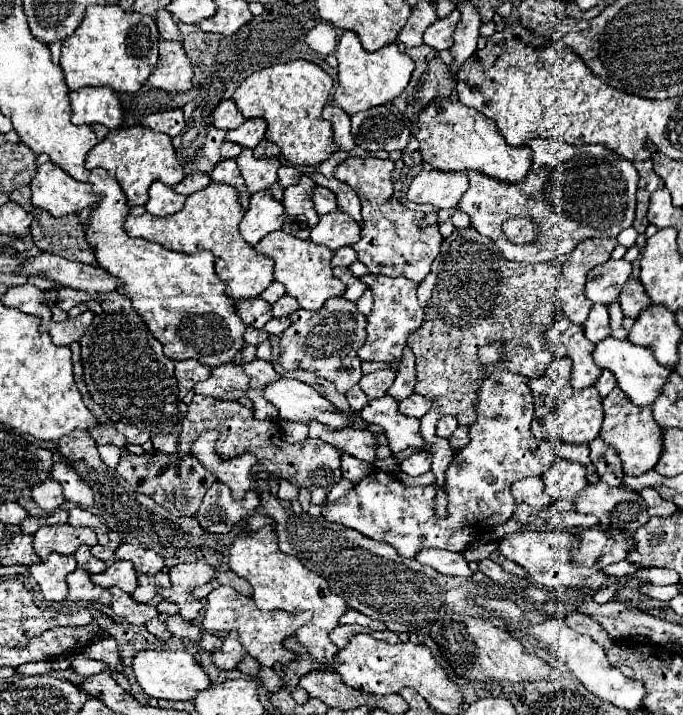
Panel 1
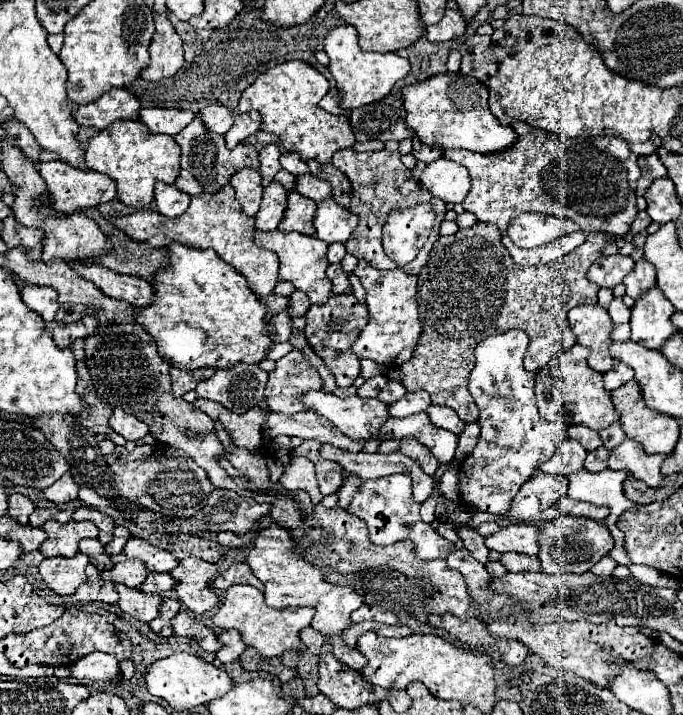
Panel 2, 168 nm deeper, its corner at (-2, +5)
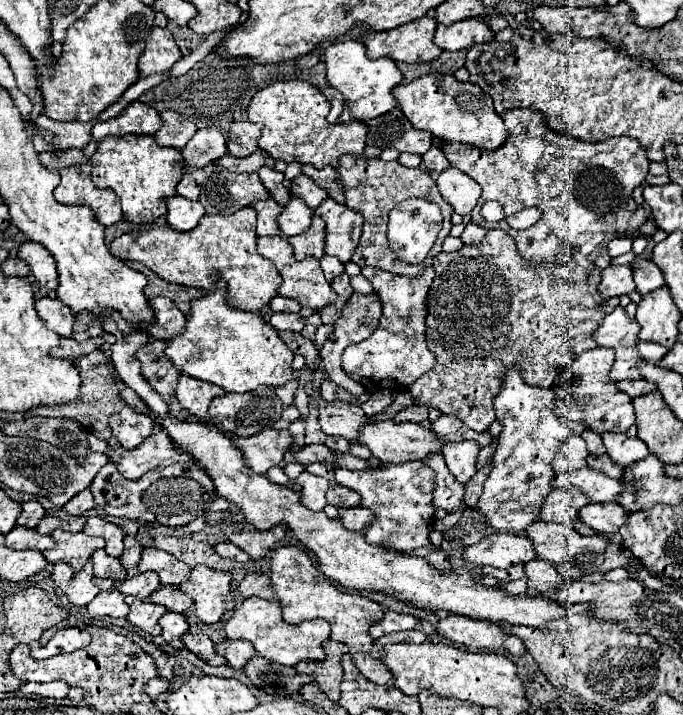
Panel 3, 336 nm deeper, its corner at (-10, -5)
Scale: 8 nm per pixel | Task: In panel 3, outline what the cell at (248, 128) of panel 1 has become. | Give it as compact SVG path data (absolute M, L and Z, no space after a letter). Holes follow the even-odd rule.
M234 122L228 130L228 154L236 158L246 158L256 152L260 128L262 124L254 122Z

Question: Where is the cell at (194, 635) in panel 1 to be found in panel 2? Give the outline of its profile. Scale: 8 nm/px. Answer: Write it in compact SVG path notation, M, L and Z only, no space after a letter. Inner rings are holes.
M178 612L172 618L172 628L174 628L174 634L188 636L188 638L194 638L194 640L202 640L204 636L210 634L210 630L198 618L194 618L188 612Z

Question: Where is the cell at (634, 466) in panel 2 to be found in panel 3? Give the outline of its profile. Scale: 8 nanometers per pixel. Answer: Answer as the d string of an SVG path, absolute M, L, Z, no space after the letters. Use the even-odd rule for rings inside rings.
M606 432L602 438L604 438L608 456L620 468L626 468L628 464L644 460L650 454L650 450L640 438L626 438L626 434L610 434L610 432Z

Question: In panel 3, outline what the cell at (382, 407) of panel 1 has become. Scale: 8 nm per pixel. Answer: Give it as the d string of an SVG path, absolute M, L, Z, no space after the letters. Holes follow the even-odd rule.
M448 442L442 446L442 456L448 464L448 470L462 482L468 484L470 478L476 474L476 456L480 446L474 442Z

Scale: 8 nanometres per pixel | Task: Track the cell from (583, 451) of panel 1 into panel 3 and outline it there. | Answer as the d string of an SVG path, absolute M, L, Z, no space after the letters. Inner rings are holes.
M586 428L586 430L582 432L582 438L584 438L584 442L586 442L590 454L594 454L594 456L602 456L602 454L606 454L604 444L602 444L602 438L600 438L596 432L592 432L592 430Z

